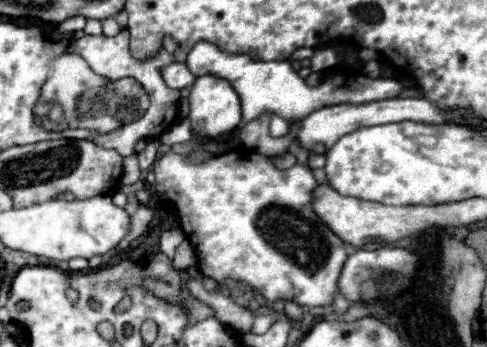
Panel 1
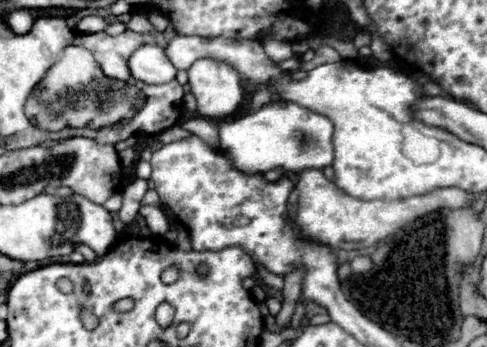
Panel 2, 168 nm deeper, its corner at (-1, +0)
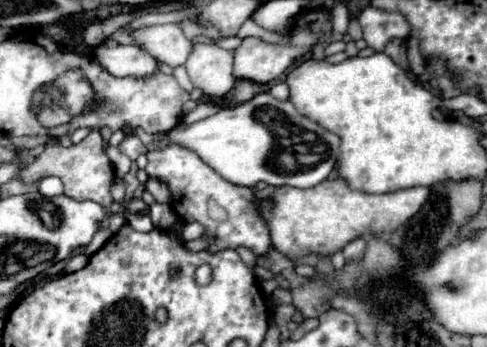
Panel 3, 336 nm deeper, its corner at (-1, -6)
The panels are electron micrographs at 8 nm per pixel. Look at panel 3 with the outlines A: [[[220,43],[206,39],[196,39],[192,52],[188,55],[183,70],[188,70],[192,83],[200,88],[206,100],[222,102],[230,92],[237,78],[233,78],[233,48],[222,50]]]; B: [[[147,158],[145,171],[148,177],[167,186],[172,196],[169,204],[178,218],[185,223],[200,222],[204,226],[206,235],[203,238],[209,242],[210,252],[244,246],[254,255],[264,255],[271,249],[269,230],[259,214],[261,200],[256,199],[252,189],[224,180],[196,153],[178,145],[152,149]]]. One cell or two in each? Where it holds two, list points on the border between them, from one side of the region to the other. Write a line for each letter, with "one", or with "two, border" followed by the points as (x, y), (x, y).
A: one
B: one

